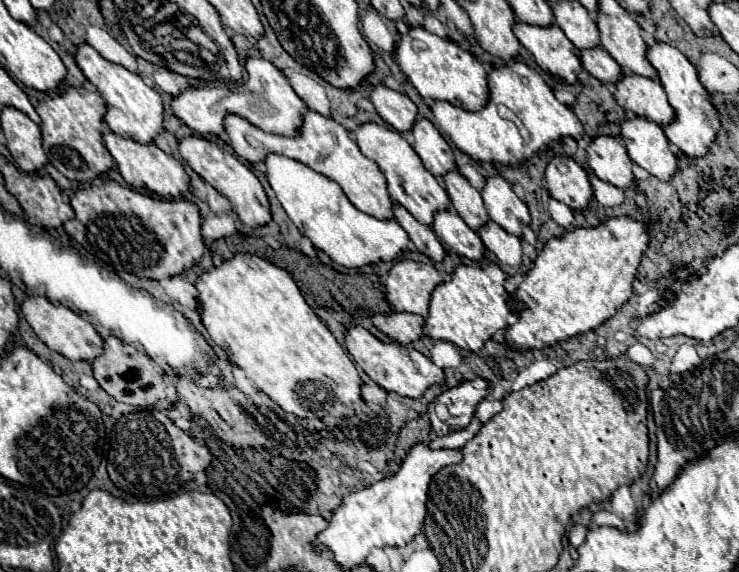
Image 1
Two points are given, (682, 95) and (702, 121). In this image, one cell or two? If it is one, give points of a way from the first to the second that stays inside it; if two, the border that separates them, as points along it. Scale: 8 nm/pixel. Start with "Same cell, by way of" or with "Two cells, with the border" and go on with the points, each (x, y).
Same cell, by way of (686, 112)

